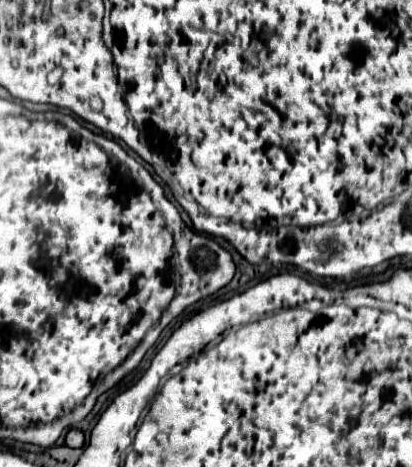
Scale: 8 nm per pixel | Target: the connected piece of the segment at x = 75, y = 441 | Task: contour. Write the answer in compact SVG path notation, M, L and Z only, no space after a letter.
M72 427L68 433L66 433L66 445L68 447L82 447L84 445L84 433L76 427Z

